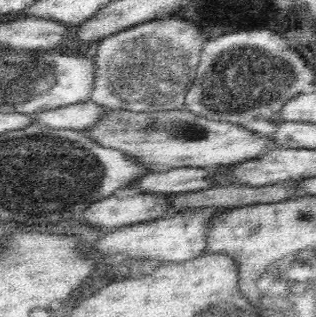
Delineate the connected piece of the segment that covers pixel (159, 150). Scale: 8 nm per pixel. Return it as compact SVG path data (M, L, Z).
M111 109L101 122L83 131L101 146L121 150L135 161L147 165L149 170L160 173L181 167L229 167L251 158L259 158L261 154L275 149L275 143L269 135L255 134L251 129L229 122L200 117L189 110L135 113L127 109Z

